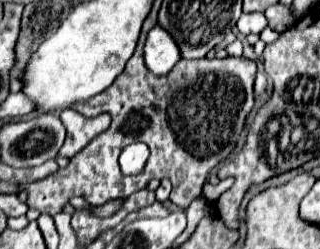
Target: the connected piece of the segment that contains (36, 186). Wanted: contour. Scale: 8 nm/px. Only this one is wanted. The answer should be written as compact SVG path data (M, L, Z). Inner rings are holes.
M139 39L133 57L113 85L95 99L75 107L87 117L107 111L113 119L111 127L85 145L65 169L59 169L41 181L21 185L21 191L27 193L29 209L55 215L69 205L71 197L83 197L91 205L103 205L115 197L129 197L151 179L163 177L169 177L173 183L171 201L183 209L189 207L189 203L201 195L211 169L235 151L245 119L253 109L255 75L257 63L251 59L205 57L197 61L181 59L171 73L157 77L143 65L143 39ZM135 141L147 143L151 155L143 173L125 177L119 171L117 159L121 149Z

